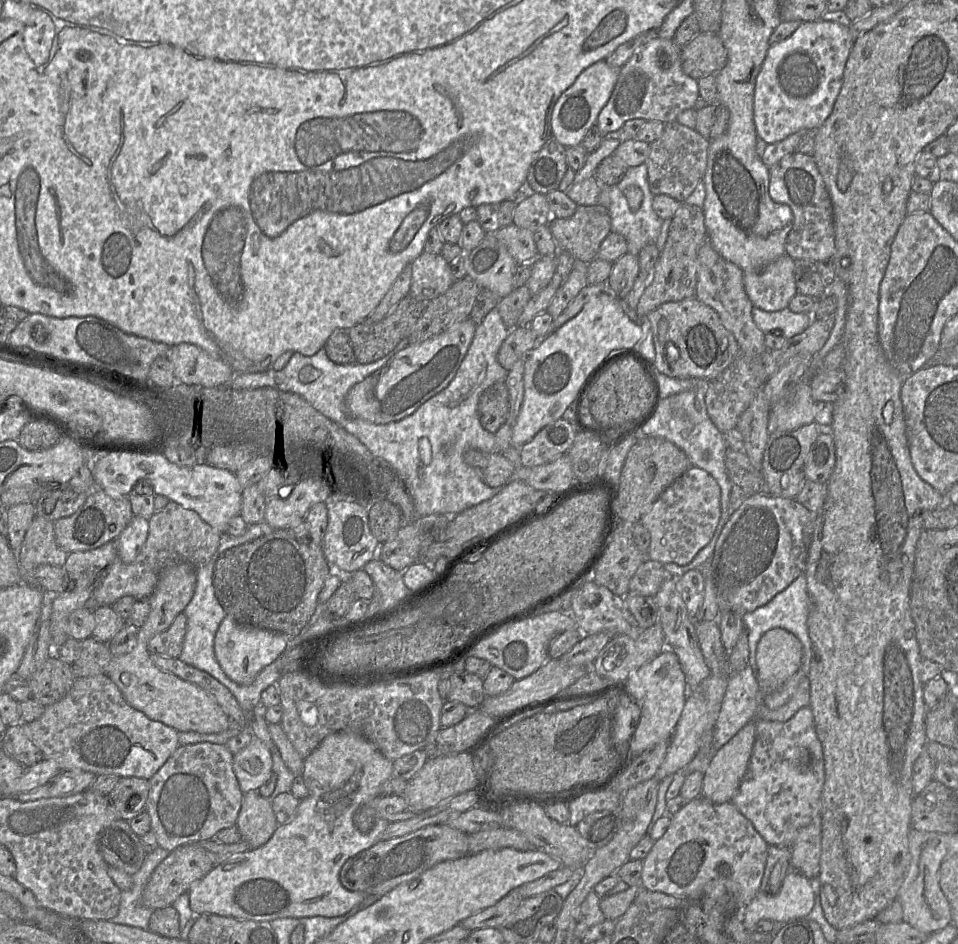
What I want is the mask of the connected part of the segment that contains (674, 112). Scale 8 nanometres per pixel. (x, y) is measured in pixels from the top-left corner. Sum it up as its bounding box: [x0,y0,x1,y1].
[596,37,698,136]

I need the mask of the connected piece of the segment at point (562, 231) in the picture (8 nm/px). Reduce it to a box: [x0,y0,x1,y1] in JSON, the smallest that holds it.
[548,204,611,263]

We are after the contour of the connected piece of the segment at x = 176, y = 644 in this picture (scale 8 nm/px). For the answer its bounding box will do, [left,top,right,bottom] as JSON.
[147,612,186,658]

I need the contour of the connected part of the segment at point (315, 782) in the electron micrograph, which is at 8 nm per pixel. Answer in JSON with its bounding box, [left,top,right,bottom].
[187,730,393,921]

